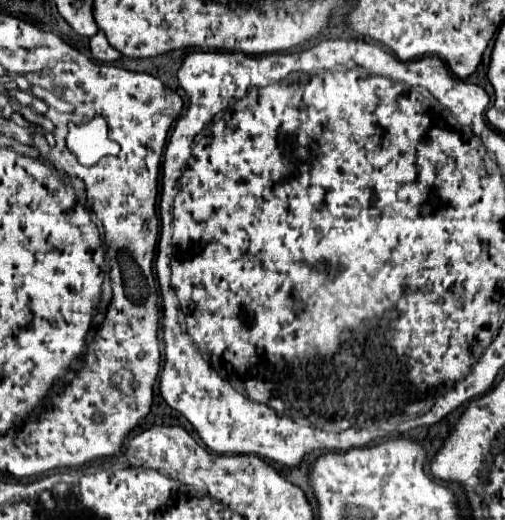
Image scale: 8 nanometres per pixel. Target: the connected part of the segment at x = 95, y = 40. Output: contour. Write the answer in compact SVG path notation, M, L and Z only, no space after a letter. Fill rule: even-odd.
M99 31L97 35L91 37L91 55L103 63L111 63L117 61L121 57L121 53L117 53L117 49L113 49L105 37L103 31Z

